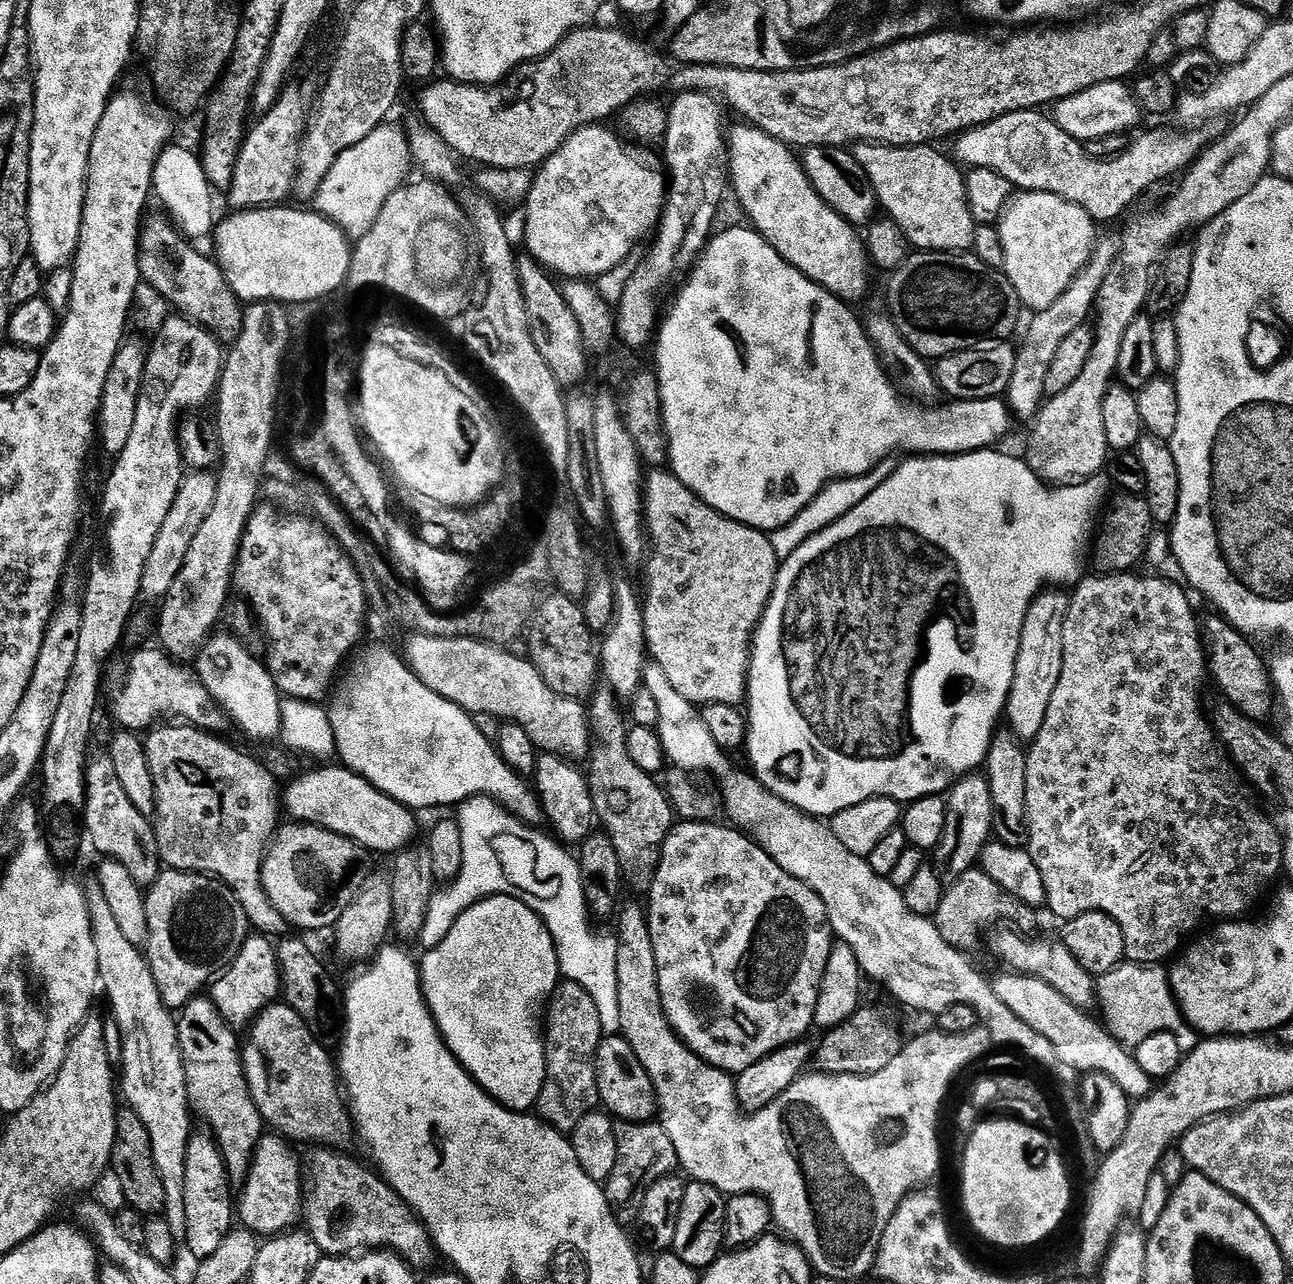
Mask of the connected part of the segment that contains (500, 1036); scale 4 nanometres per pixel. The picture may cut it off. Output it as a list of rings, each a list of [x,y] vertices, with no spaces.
[[[473,904],[452,923],[452,929],[439,946],[423,953],[424,965],[418,968],[422,995],[451,1059],[475,1081],[481,1092],[508,1111],[524,1114],[532,1110],[539,1096],[541,1099],[544,1075],[548,1072],[544,1037],[541,1029],[536,1029],[532,1011],[556,991],[562,973],[555,947],[546,943],[543,924],[516,924],[515,907],[487,908],[486,905]]]

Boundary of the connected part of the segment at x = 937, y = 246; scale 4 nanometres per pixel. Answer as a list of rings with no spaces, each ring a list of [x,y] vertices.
[[[861,144],[854,155],[876,192],[879,207],[883,211],[885,208],[895,224],[902,226],[913,249],[964,254],[973,247],[977,228],[966,198],[966,176],[951,159],[948,161],[934,149],[932,146],[890,148]]]

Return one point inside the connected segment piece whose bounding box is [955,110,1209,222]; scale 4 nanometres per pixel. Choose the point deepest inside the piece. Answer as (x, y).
(1033, 153)

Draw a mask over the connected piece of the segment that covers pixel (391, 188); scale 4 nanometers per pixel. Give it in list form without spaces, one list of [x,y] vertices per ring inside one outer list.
[[[385,122],[369,136],[362,138],[358,146],[346,150],[336,159],[316,191],[315,211],[349,237],[359,238],[366,230],[370,230],[386,198],[390,198],[390,194],[394,194],[409,179],[408,168],[412,167],[412,152],[408,149],[405,129],[395,128],[392,122]]]

